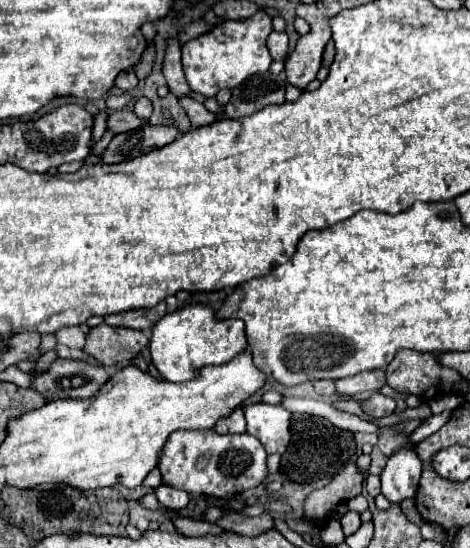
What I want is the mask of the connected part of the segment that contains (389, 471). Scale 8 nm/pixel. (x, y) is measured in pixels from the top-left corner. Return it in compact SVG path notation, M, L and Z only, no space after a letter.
M402 447L398 453L394 453L384 471L382 471L382 495L390 503L400 503L404 499L412 499L418 489L418 479L422 473L422 461L418 455Z

